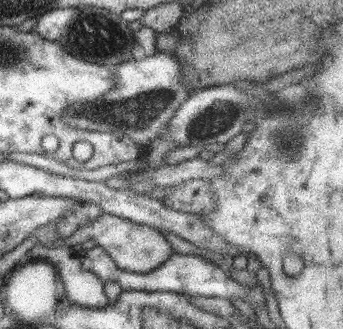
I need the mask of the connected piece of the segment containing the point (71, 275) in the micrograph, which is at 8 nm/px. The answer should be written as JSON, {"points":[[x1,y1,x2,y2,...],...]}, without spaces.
{"points":[[64,242,35,245,29,257,45,260,51,264,57,277,61,279,60,291,66,294,70,305,81,305,89,309,99,309,107,305,103,294,103,282,91,271,81,267,80,261,73,257,70,247]]}

